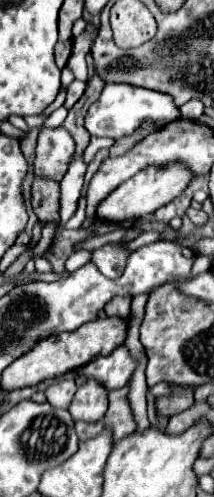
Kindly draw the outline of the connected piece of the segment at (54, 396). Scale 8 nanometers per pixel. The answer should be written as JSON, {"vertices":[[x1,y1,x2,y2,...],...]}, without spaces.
{"vertices":[[70,377,68,379,58,379,54,385,50,385,46,389,46,399,56,409,68,409,76,389,78,389,78,385,74,383,74,379,70,379]]}

